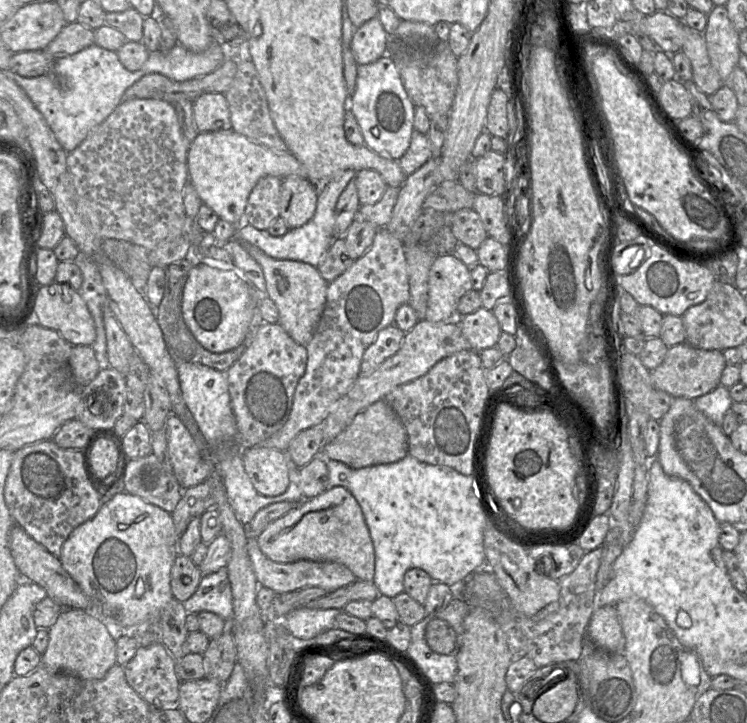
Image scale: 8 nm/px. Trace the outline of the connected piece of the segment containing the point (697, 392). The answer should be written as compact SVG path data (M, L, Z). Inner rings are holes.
M683 342L668 348L663 362L650 371L650 377L655 388L672 397L695 400L720 385L721 374L726 365L722 351L703 350Z

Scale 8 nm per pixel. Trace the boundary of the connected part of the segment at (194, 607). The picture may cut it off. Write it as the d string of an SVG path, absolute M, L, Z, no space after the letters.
M227 568L203 575L196 592L183 602L187 613L213 612L227 622L233 619L233 597Z

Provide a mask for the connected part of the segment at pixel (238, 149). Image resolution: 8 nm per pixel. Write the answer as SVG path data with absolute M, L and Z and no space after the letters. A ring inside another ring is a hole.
M231 130L201 132L191 143L187 154L189 182L196 189L203 204L210 207L220 219L236 228L244 223L248 197L258 180L275 176L306 178L305 167L289 151L275 152Z

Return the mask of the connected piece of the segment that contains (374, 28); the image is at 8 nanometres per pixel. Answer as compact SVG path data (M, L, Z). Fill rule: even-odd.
M378 16L359 27L351 40L351 50L358 65L366 65L379 60L387 53L388 35Z

